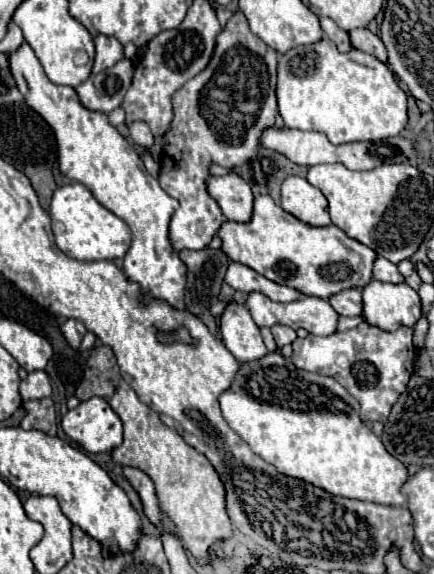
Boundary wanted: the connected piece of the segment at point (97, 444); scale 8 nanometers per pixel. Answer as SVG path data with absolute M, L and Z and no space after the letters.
M90 398L86 402L80 402L78 408L70 410L62 418L62 428L74 442L78 442L86 452L92 454L112 452L116 446L122 444L122 422L104 398Z

